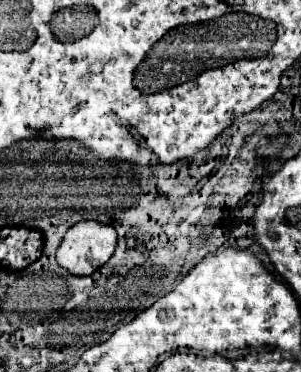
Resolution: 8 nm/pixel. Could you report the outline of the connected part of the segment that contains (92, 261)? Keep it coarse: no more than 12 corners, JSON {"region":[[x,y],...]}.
{"region":[[80,221],[56,261],[76,277],[94,273],[116,247],[116,231]]}

